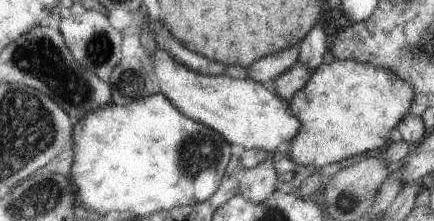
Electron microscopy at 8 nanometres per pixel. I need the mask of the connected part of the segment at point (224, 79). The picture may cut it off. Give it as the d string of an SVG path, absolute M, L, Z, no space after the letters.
M151 56L151 70L158 77L161 93L179 107L183 115L200 121L223 135L230 145L274 153L275 147L299 131L299 121L287 109L287 100L307 83L312 71L295 65L271 81L268 86L246 79L233 79L225 73L213 76L187 69L173 57Z

